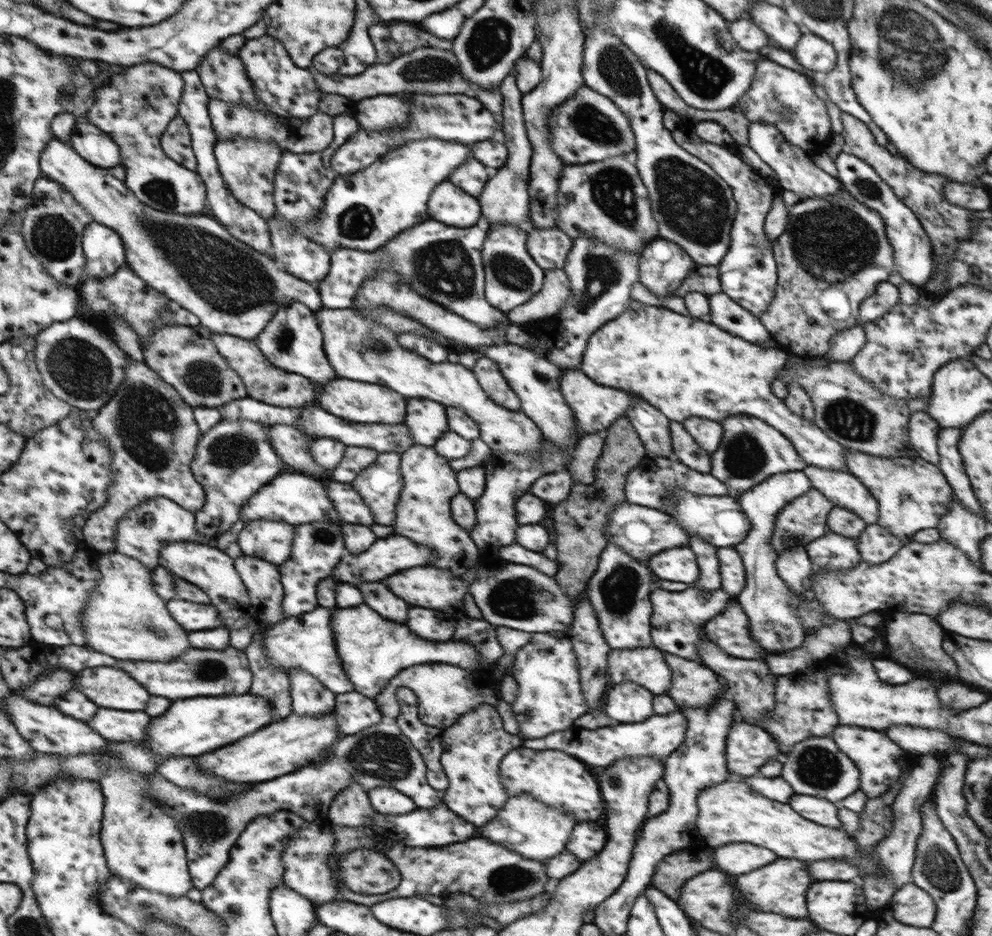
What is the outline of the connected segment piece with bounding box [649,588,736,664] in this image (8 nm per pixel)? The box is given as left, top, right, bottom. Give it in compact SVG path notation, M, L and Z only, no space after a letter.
M688 588L684 592L670 592L664 589L653 590L649 594L652 603L651 637L653 646L662 652L669 652L679 657L695 660L703 664L698 654L698 643L703 628L708 620L716 618L726 610L726 605L736 598L720 590L714 590L712 594L704 594L696 588Z

